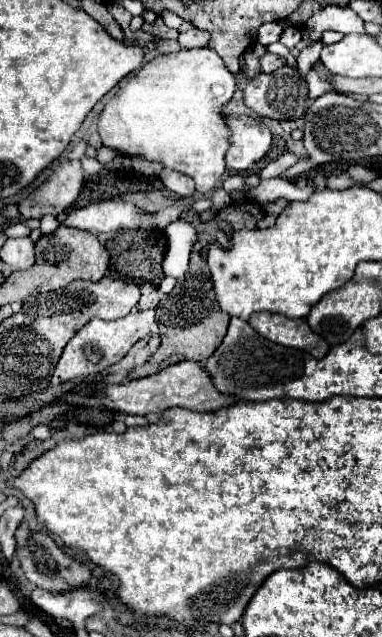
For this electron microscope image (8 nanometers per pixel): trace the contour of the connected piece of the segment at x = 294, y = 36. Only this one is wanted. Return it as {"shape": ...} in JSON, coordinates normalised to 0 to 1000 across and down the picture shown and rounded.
{"shape":[[[759,42],[741,49],[733,66],[754,75],[772,74],[791,63],[791,49],[772,42]]]}

